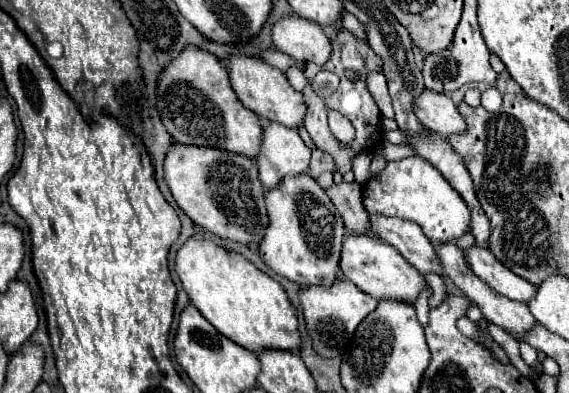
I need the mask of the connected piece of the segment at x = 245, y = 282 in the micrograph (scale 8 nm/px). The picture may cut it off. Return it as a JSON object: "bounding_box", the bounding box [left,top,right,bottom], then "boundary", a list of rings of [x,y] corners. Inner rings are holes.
{"bounding_box":[175,237,299,353],"boundary":[[[191,237],[177,251],[175,271],[191,297],[191,303],[227,339],[253,353],[259,353],[261,349],[287,349],[299,353],[299,319],[285,289],[243,255],[215,247],[211,241]]]}

